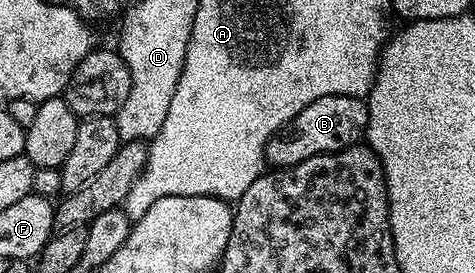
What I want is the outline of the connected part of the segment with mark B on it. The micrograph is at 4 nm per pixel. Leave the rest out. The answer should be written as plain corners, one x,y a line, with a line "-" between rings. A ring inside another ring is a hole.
331,95
310,101
302,113
268,142
266,159
273,168
293,167
315,155
328,151
341,151
359,144
368,126
368,106
363,98
355,95

